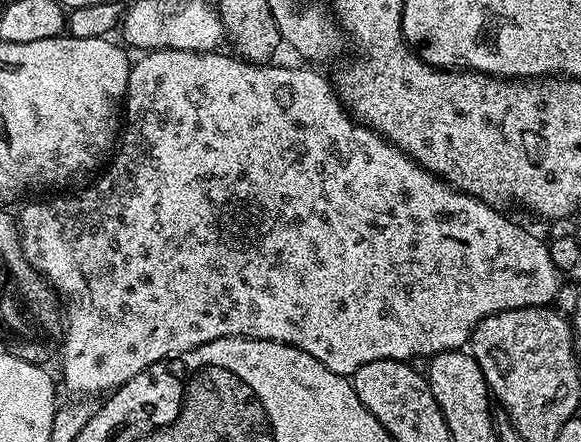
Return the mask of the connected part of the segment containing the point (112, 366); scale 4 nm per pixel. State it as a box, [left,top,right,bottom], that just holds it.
[16,48,564,398]

